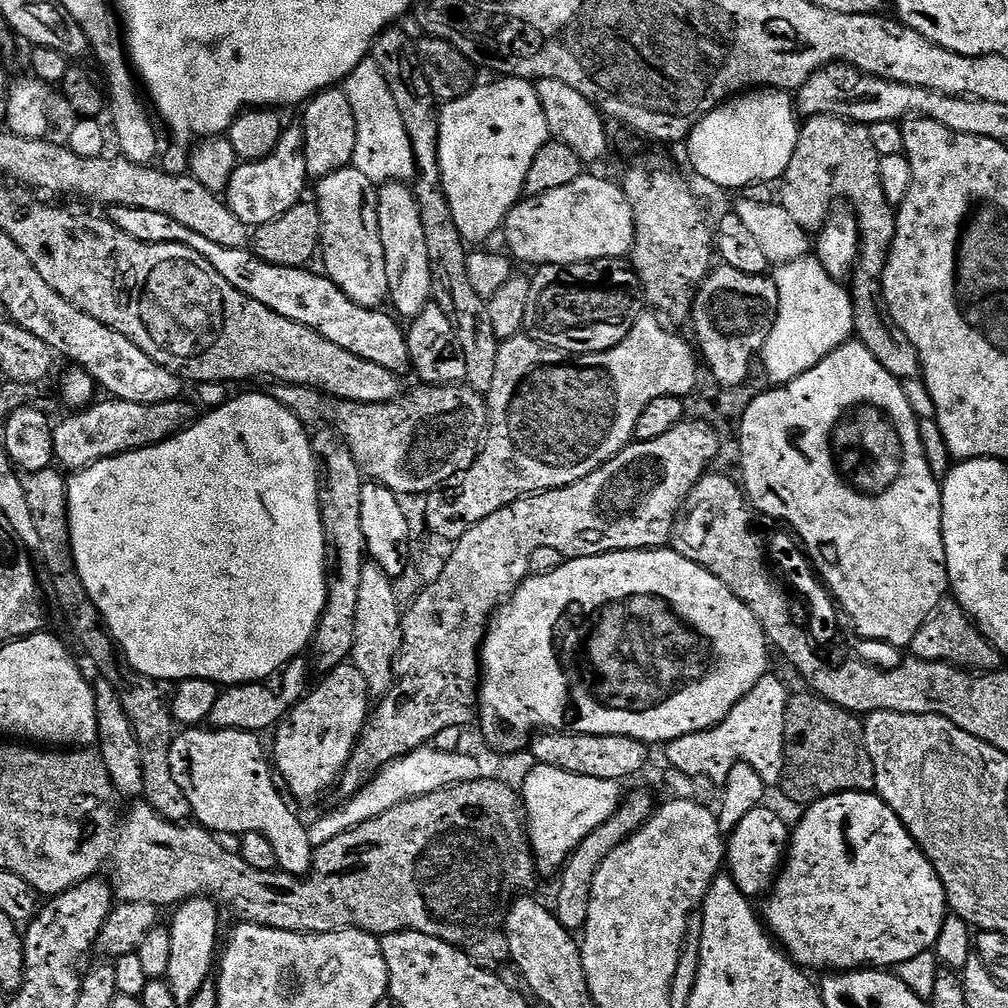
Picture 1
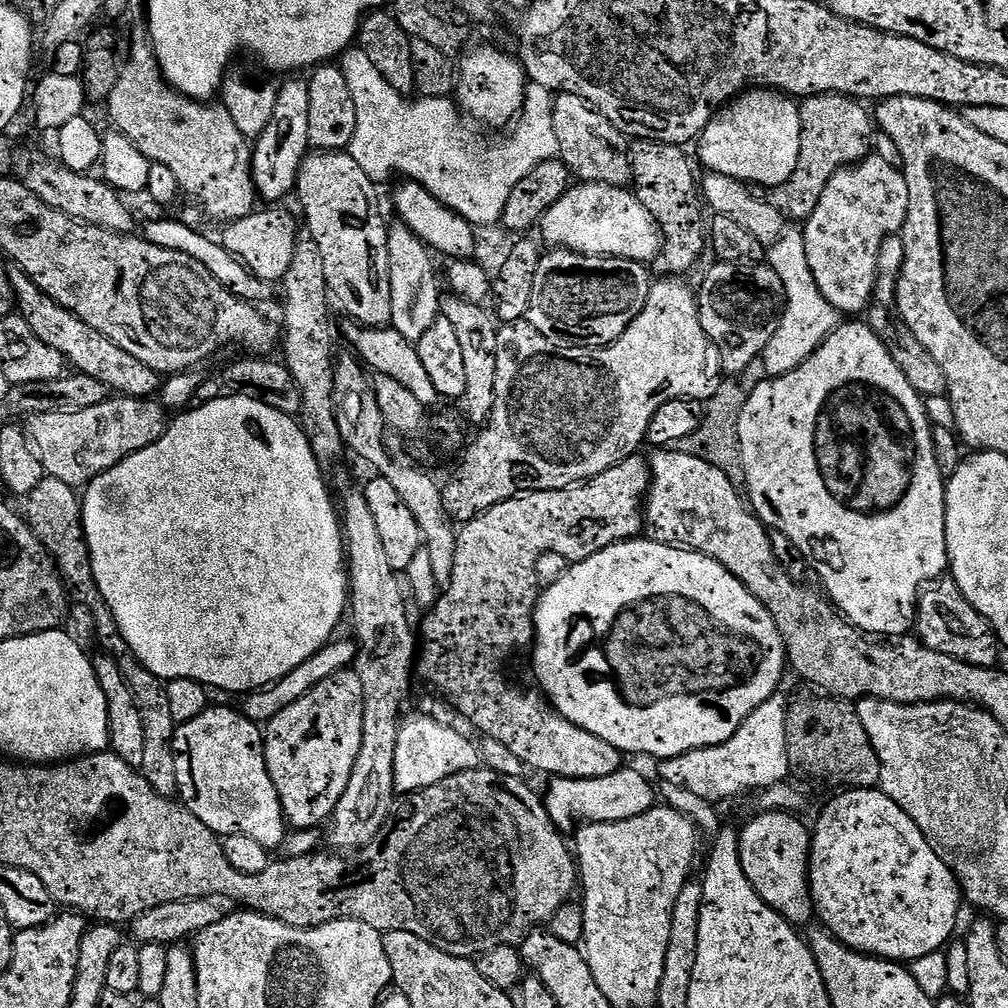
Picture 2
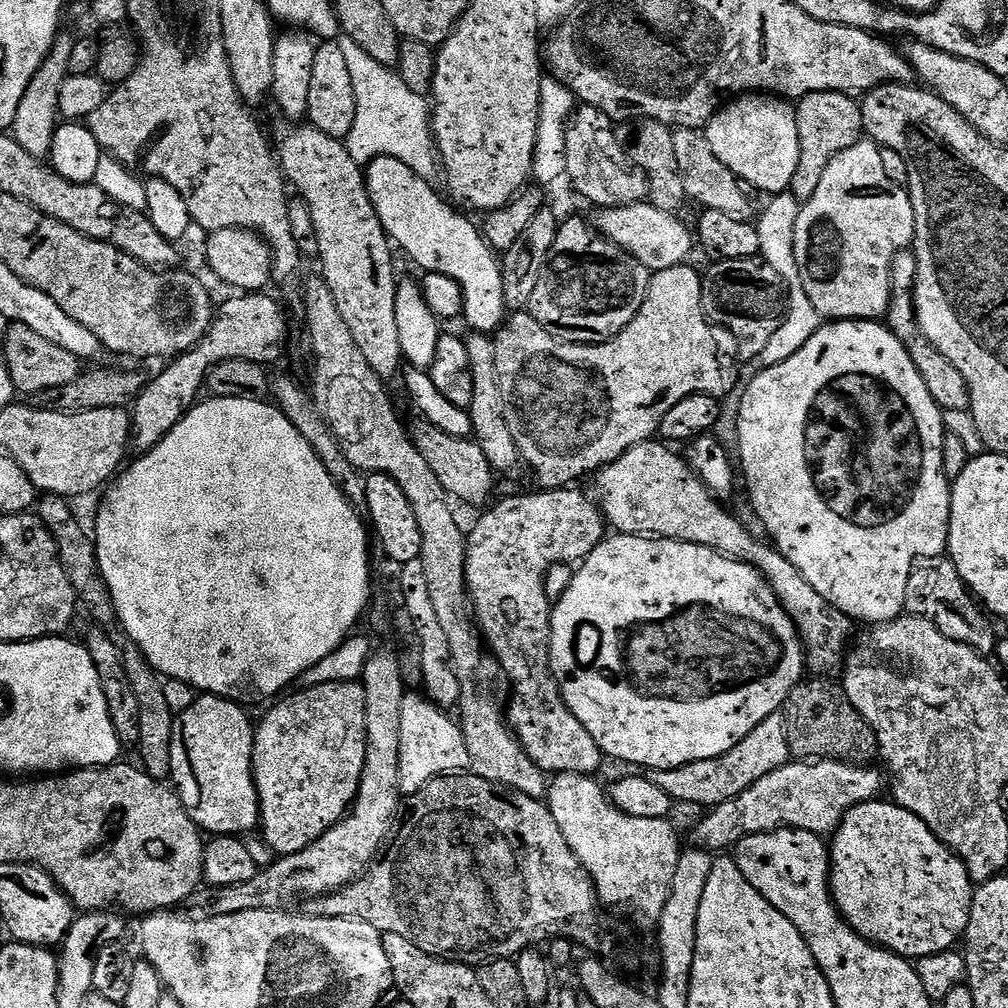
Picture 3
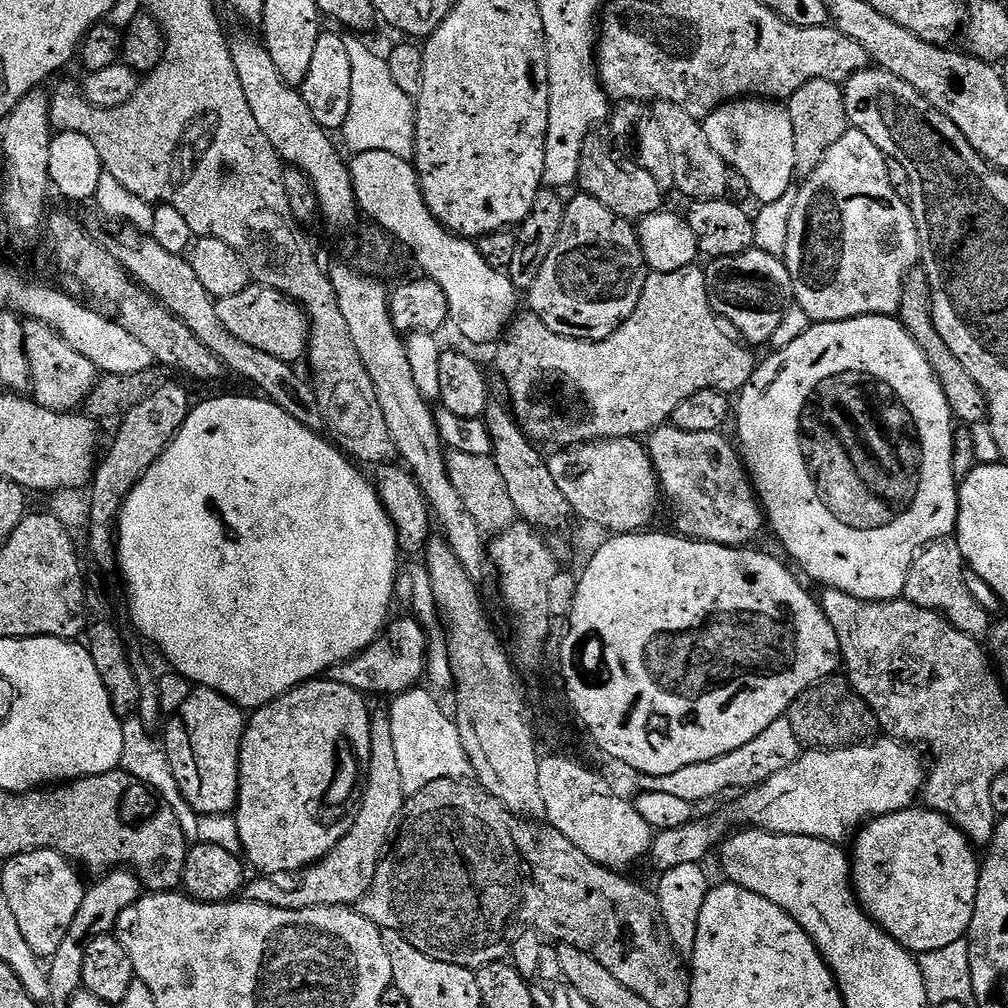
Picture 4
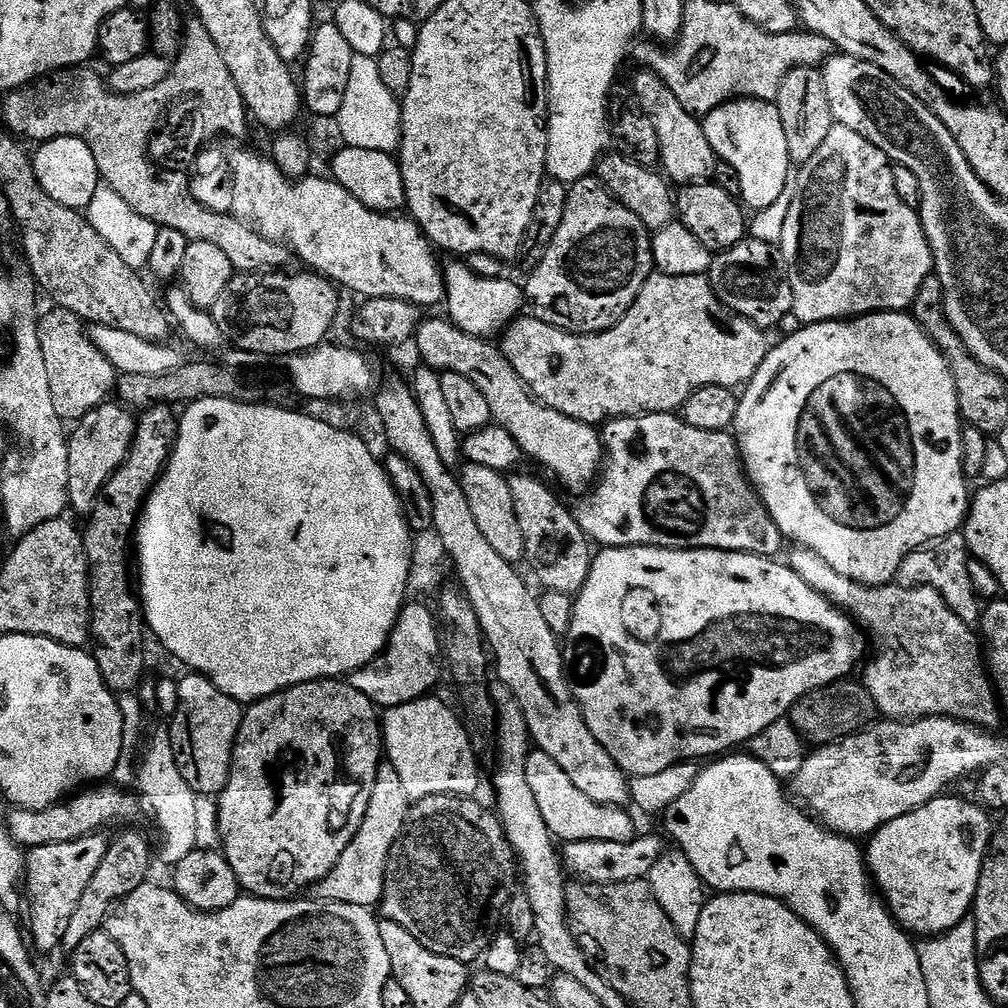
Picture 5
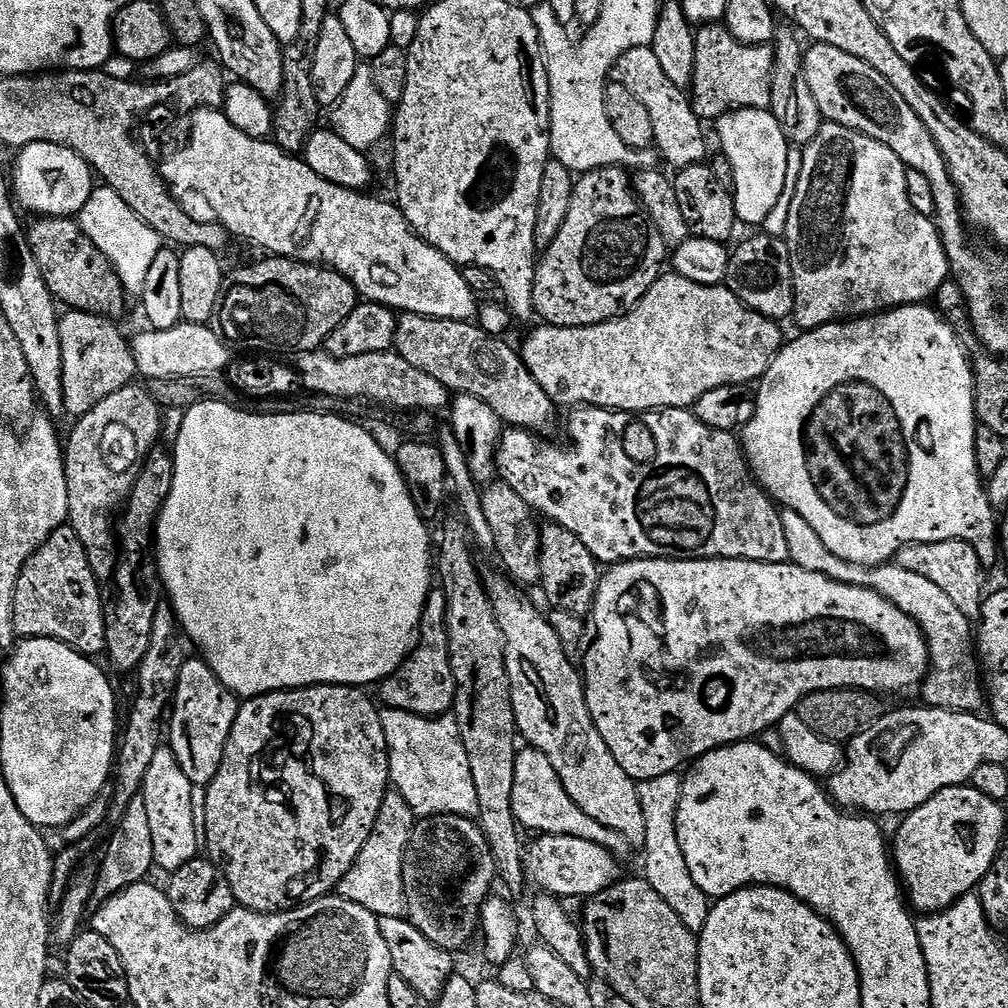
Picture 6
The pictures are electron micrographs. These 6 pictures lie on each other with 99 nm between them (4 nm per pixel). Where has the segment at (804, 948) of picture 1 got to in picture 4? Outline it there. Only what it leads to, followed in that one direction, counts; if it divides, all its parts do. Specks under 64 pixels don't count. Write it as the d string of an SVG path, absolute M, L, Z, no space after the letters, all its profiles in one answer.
M913 806L895 812L894 814L886 814L878 816L874 820L869 820L857 831L854 837L856 845L850 848L850 863L852 865L852 886L856 890L856 899L860 901L860 905L864 907L864 912L877 926L886 934L890 934L890 938L894 938L901 946L907 948L913 954L922 952L933 952L934 950L942 950L942 946L950 946L950 942L958 942L965 939L968 935L968 927L972 921L974 914L974 902L978 894L978 878L980 877L981 861L976 860L977 849L971 840L965 836L961 828L951 824L945 816L933 812L927 806Z

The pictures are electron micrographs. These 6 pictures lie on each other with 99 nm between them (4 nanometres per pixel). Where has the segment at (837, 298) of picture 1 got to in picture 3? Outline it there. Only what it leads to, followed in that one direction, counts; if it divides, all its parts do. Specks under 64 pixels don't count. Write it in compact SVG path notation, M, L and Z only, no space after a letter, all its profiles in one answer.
M791 191L773 195L769 200L772 201L765 206L760 220L758 216L755 221L760 256L765 264L774 266L774 270L778 270L778 274L784 279L788 290L788 313L784 315L782 326L774 330L770 342L766 342L766 350L762 350L760 356L766 368L778 366L778 362L786 362L786 358L798 354L798 350L802 350L802 346L806 346L806 342L810 342L810 338L814 338L814 334L822 326L822 318L818 310L814 310L814 302L810 302L810 298L806 298L806 290L802 290L802 278L798 274L798 262L794 258L794 226L800 213L801 201L793 198Z

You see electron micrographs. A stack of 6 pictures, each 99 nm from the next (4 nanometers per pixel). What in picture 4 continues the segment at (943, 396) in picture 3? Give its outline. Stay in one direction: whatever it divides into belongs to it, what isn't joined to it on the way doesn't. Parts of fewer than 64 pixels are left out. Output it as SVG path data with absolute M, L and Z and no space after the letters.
M917 266L906 274L902 282L902 302L898 313L900 324L918 342L918 350L926 354L926 362L930 362L933 374L938 378L942 386L942 394L946 394L946 402L950 406L953 417L961 425L971 426L973 424L985 423L988 419L988 403L974 378L970 378L966 366L954 358L950 346L946 346L946 341L942 334L938 334L938 326L934 326L932 317L932 291L930 290L930 278L926 278L926 270L922 266Z

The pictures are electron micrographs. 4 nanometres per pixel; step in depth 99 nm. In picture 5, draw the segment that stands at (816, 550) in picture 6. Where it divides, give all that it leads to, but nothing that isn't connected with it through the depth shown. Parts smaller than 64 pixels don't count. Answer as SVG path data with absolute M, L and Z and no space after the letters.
M796 546L793 547L793 549L793 552L786 557L786 563L788 567L794 570L794 574L798 574L798 578L802 578L802 582L806 582L806 586L818 590L827 597L832 604L840 607L843 612L848 613L853 621L866 633L867 639L868 636L872 639L872 648L870 644L870 656L872 652L873 660L870 661L868 665L866 665L867 663L863 665L863 668L865 668L862 683L864 689L870 694L870 698L874 698L877 713L879 713L881 717L889 720L918 720L922 716L950 716L953 720L963 720L966 724L975 724L976 727L985 730L999 729L1002 705L992 683L991 675L986 667L985 657L982 655L981 641L978 639L973 625L962 622L962 618L958 618L958 614L954 614L954 610L950 610L946 598L942 598L942 594L938 594L938 590L934 590L933 588L907 588L898 582L893 582L891 584L863 584L854 578L846 578L846 574L840 574L838 570L834 570L834 566L830 566L830 562L826 562L826 558L822 558L822 554L814 554L814 550L803 546Z

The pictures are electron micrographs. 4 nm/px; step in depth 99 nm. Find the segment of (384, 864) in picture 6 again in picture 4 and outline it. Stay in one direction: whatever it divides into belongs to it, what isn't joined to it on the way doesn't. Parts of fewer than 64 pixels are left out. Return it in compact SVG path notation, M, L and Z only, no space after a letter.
M373 711L366 783L362 788L360 808L358 804L350 830L340 839L338 846L334 846L334 850L330 850L315 864L309 864L301 873L283 872L273 876L260 874L255 877L257 880L249 879L242 889L243 899L282 910L359 905L374 882L374 874L404 811L405 799L402 774L398 771L398 757L394 754L394 734L390 734L390 718L387 711Z

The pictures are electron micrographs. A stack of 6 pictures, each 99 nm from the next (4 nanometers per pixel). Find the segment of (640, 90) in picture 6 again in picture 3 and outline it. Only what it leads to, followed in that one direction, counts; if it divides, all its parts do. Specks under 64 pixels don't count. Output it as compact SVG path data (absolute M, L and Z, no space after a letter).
M678 128L673 131L674 154L678 157L678 174L682 174L684 195L689 201L700 204L701 209L719 210L729 218L751 221L752 204L748 201L745 185L710 150L707 135L698 128Z

